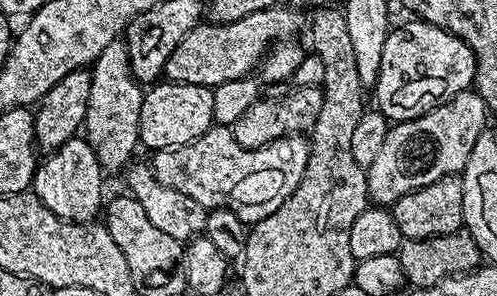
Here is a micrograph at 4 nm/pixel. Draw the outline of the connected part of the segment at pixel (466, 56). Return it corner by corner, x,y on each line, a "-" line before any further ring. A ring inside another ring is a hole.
412,20
406,26
390,29
387,44
383,44
383,64
379,64
379,76
375,83
377,89
376,109
380,110
390,123
410,122
412,118
423,116
451,100
459,92
473,86
477,71
477,61
473,49
463,40
447,33
443,28
430,22

